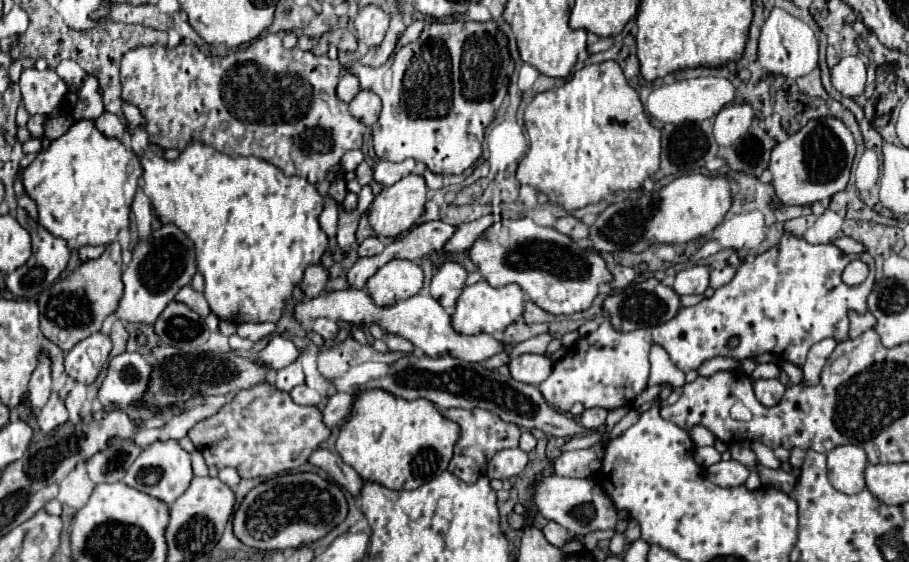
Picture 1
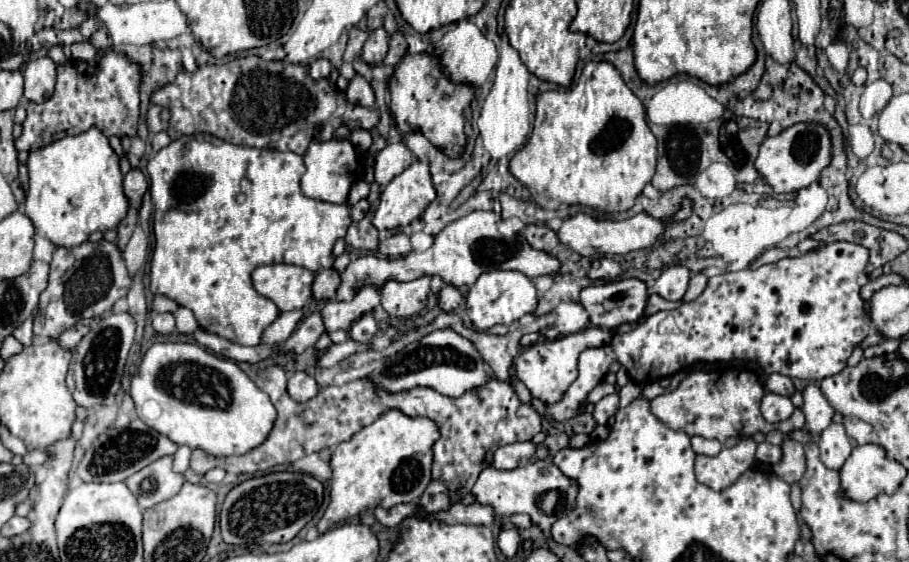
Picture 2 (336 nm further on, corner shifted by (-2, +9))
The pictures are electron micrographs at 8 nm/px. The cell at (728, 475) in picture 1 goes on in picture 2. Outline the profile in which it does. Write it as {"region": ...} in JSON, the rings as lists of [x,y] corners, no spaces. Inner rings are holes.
{"region":[[[751,437],[741,439],[731,449],[721,449],[719,455],[707,457],[697,455],[695,457],[695,475],[697,481],[711,487],[713,491],[721,491],[735,483],[743,471],[747,471],[755,461],[755,449],[757,443]]]}

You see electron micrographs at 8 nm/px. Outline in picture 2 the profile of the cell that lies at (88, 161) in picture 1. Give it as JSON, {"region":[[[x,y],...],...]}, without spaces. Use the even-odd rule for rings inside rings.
{"region":[[[91,127],[81,135],[63,137],[29,153],[27,171],[29,191],[25,213],[33,221],[37,233],[53,245],[77,247],[95,231],[105,233],[115,229],[129,209],[129,201],[123,193],[119,155],[97,127]]]}

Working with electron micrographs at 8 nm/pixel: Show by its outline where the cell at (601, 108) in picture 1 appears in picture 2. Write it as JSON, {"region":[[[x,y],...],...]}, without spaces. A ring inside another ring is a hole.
{"region":[[[607,61],[585,65],[579,83],[569,89],[547,91],[537,97],[533,133],[523,149],[509,161],[509,171],[523,183],[537,205],[557,209],[559,205],[583,205],[599,213],[621,213],[635,205],[643,187],[651,181],[657,163],[657,139],[647,127],[645,107],[623,83],[619,71]]]}

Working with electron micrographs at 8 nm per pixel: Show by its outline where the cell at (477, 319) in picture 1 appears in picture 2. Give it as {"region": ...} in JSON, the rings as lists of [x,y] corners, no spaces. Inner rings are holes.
{"region":[[[489,271],[483,273],[467,293],[467,315],[475,329],[487,331],[493,325],[511,325],[537,307],[537,291],[533,281],[519,271]]]}

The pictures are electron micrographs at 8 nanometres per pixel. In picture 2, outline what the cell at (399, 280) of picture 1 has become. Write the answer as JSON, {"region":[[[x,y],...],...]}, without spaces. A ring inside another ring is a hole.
{"region":[[[421,277],[409,283],[387,281],[381,289],[381,305],[383,309],[397,319],[407,319],[425,309],[429,295],[429,277]]]}

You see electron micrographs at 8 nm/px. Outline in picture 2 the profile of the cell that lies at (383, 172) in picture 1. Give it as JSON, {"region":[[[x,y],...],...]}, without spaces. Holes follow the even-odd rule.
{"region":[[[389,143],[375,155],[375,181],[387,187],[393,177],[403,173],[411,165],[411,151],[403,143]]]}

